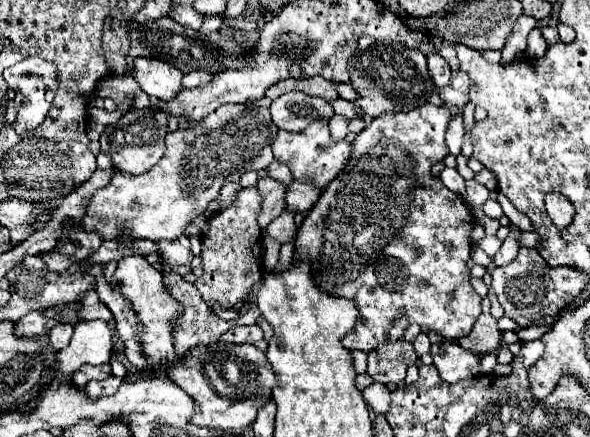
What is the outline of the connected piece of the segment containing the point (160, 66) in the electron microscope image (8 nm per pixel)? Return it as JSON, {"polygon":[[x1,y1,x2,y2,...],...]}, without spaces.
{"polygon":[[150,57,134,59,134,73,142,91,160,101,172,101,182,89,182,71,166,61]]}

